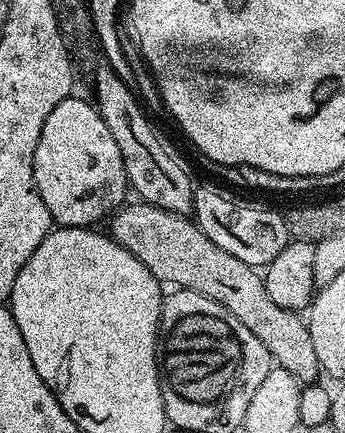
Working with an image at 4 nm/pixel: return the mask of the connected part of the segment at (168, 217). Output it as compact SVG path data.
M143 201L135 202L127 202L109 216L110 238L124 245L124 249L128 249L136 261L141 261L144 269L148 269L148 273L152 273L159 283L171 283L171 288L195 291L224 305L236 321L242 322L255 337L260 337L271 360L277 366L288 369L288 373L295 375L299 383L313 384L319 378L316 348L312 346L312 333L307 320L297 311L274 304L272 297L268 297L265 278L255 268L244 265L244 261L232 257L232 253L224 253L220 245L208 241L193 218Z

